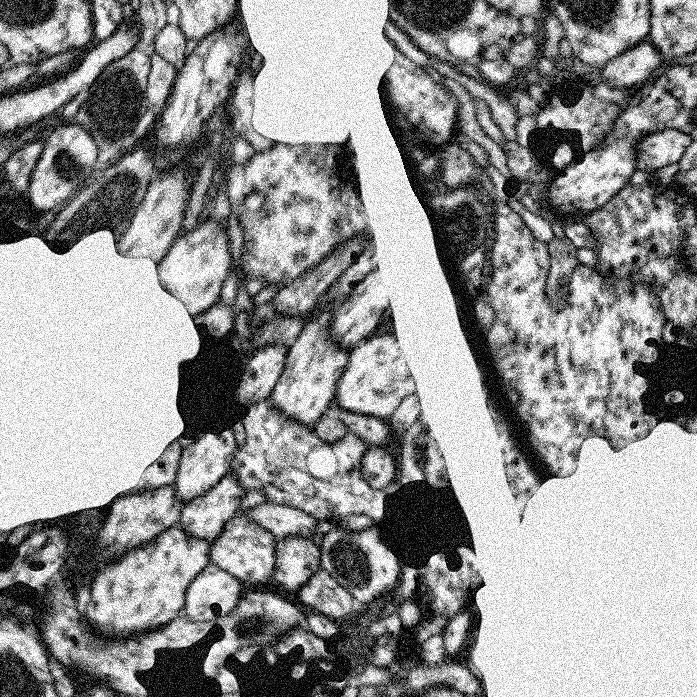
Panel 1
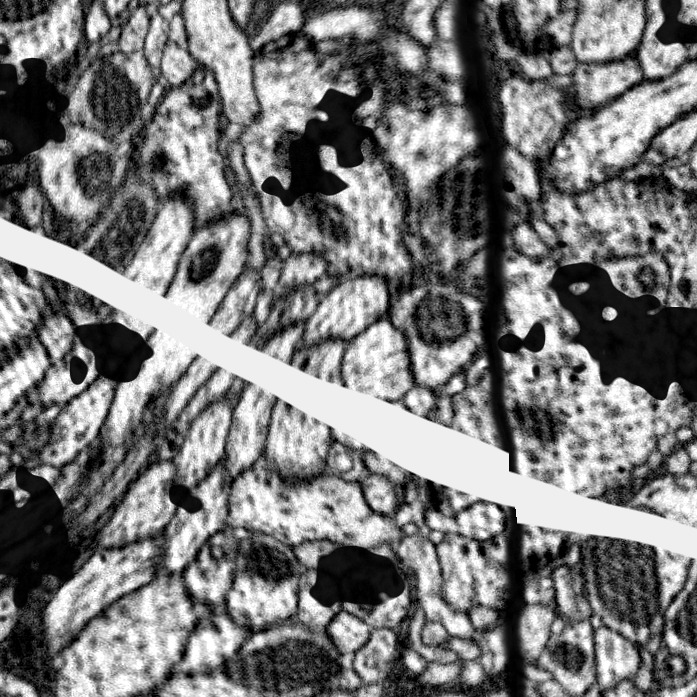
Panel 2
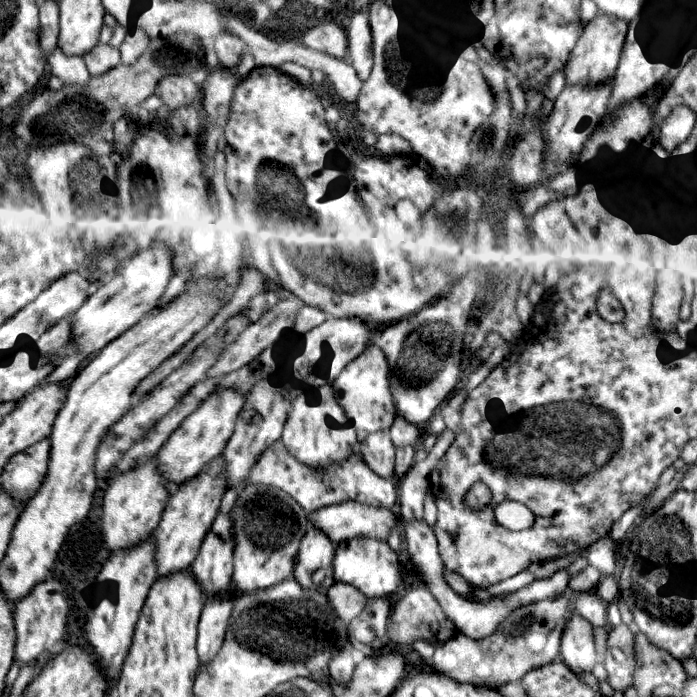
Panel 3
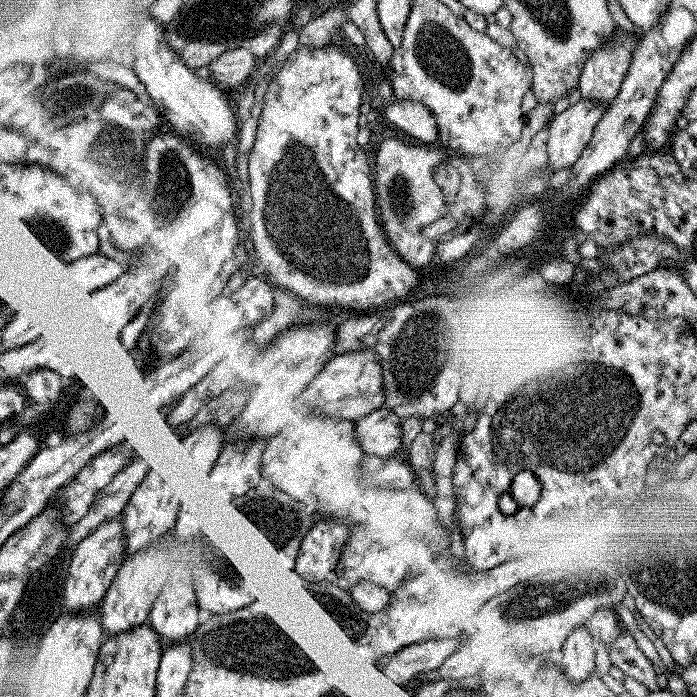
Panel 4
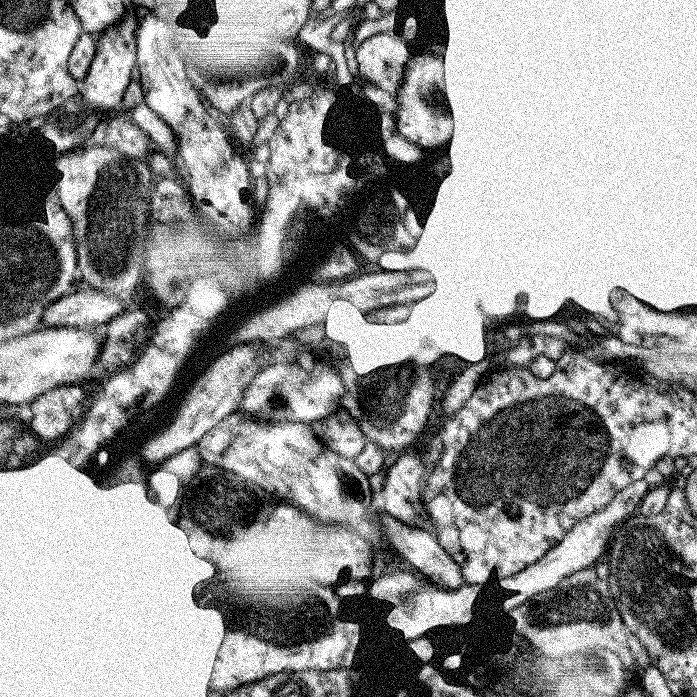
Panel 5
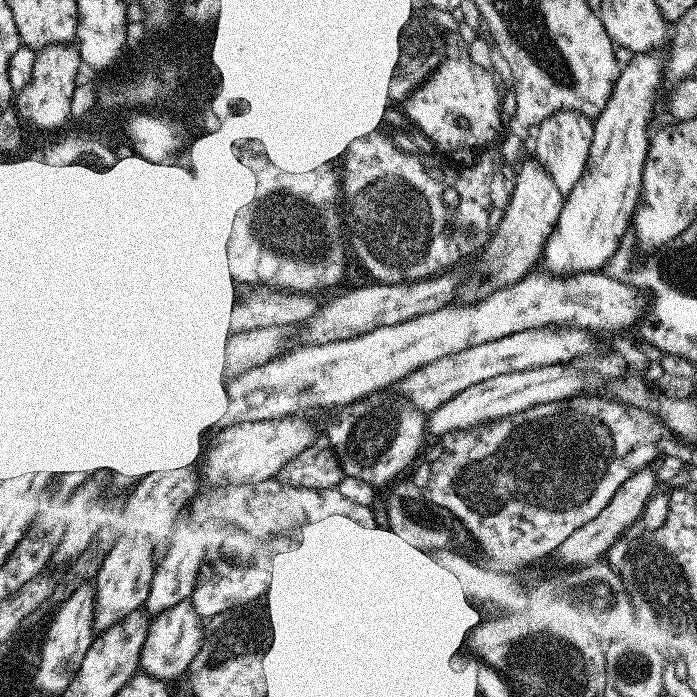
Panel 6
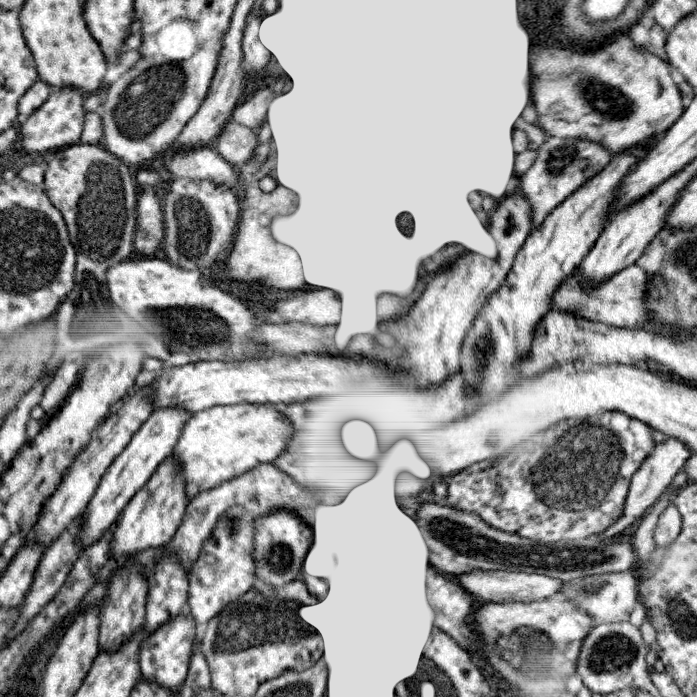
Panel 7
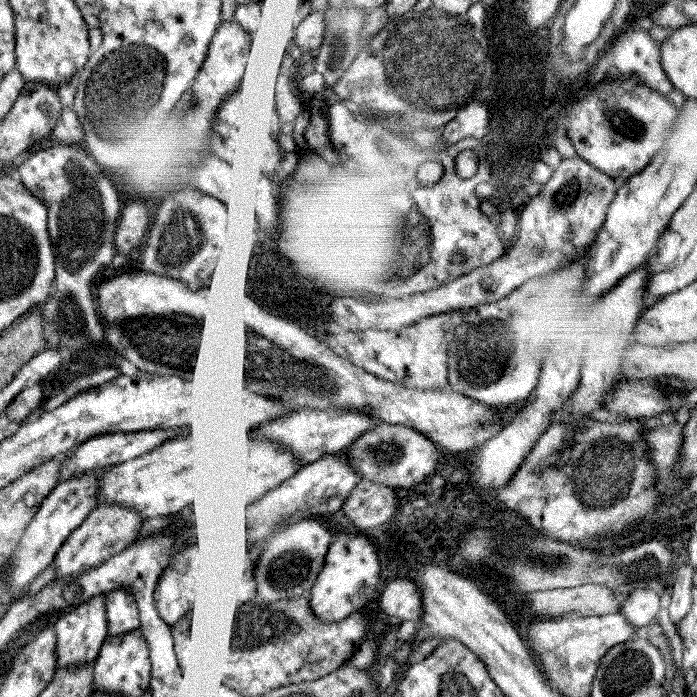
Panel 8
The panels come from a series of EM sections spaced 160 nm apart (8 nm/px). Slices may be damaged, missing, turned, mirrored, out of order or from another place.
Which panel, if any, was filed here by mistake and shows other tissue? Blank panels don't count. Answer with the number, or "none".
none

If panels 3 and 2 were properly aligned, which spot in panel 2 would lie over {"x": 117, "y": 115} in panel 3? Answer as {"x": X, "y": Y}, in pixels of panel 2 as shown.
{"x": 140, "y": 97}

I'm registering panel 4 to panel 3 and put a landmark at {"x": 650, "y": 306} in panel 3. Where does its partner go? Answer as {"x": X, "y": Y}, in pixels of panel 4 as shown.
{"x": 654, "y": 263}

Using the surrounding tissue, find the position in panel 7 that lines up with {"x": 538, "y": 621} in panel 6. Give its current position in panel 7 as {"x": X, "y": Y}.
{"x": 509, "y": 609}

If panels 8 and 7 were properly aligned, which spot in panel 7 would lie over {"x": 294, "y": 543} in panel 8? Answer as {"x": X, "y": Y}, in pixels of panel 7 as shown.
{"x": 273, "y": 531}

